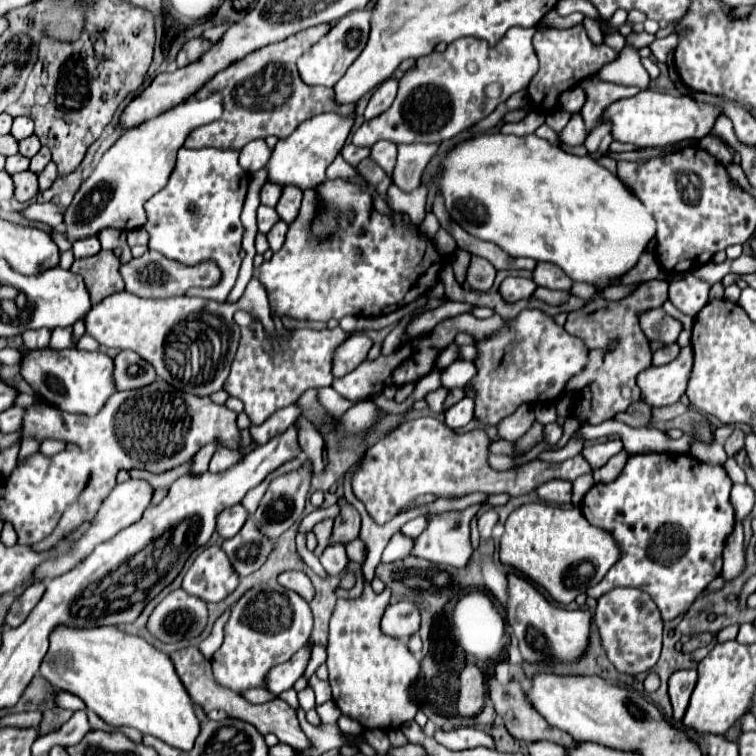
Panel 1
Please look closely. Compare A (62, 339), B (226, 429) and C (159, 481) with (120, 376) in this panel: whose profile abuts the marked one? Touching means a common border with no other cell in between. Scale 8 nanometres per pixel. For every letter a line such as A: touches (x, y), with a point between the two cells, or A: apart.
A: apart
B: touches (136, 388)
C: apart

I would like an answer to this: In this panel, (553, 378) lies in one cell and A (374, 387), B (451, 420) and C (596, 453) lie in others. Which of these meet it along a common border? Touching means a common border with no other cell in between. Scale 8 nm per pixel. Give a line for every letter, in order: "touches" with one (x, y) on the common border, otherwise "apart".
A: touches (491, 333)
B: touches (473, 409)
C: apart

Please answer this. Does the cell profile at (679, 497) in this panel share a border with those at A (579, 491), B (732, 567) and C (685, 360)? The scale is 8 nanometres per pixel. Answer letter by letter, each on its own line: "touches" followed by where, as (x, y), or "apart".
A: touches (585, 493)
B: touches (723, 545)
C: apart

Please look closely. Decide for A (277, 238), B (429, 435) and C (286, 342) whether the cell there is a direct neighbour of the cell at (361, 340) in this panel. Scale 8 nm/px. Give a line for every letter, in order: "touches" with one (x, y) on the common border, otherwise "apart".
A: apart
B: apart
C: touches (332, 357)

